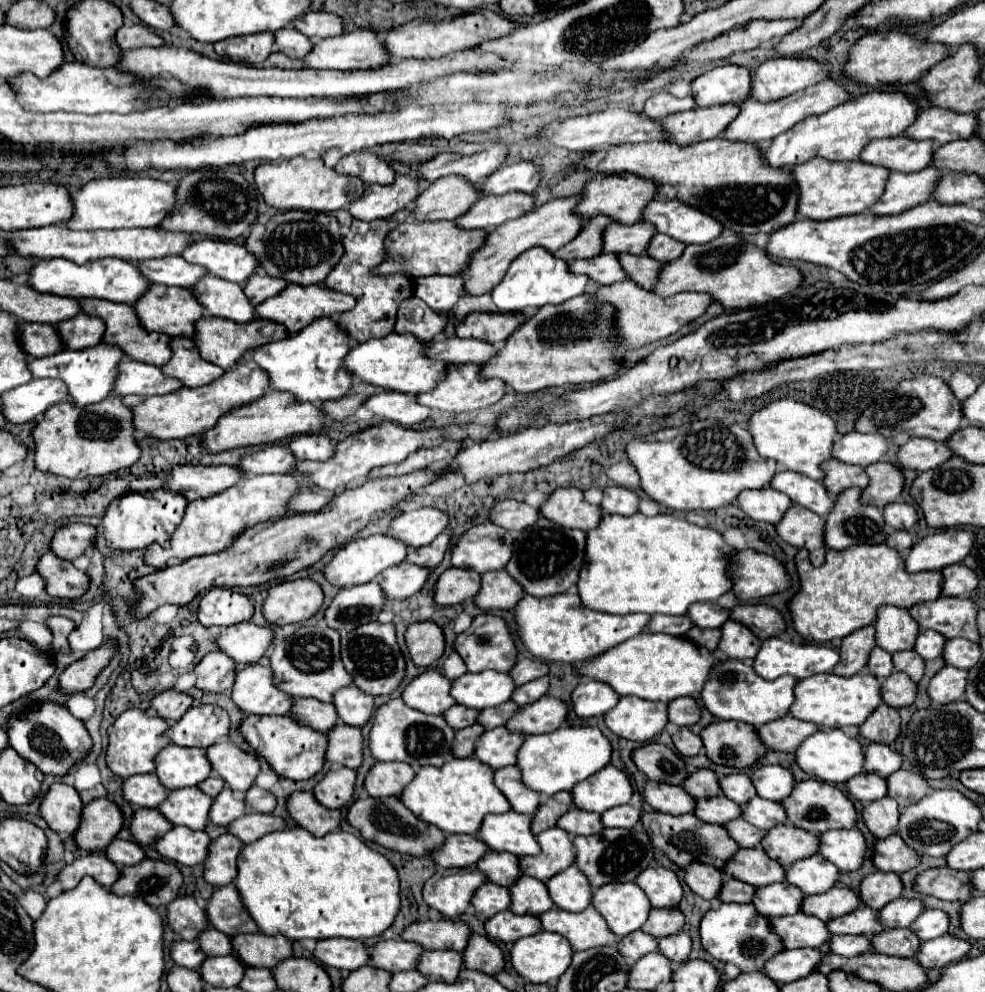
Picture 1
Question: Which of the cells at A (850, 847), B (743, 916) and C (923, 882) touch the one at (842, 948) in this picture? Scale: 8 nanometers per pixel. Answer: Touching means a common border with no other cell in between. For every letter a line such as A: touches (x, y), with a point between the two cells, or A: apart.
A: apart
B: apart
C: apart

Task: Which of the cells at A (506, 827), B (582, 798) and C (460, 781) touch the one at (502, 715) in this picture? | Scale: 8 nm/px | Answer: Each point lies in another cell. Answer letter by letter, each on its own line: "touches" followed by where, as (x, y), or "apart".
A: apart
B: apart
C: apart

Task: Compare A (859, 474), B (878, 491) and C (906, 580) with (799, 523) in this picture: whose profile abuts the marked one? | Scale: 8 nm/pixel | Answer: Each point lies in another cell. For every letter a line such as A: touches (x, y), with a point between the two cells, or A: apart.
A: apart
B: apart
C: touches (810, 559)

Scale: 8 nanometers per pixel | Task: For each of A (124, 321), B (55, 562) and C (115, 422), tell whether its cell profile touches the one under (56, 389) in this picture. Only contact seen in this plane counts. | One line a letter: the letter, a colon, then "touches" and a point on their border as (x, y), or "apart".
A: apart
B: apart
C: touches (50, 406)

